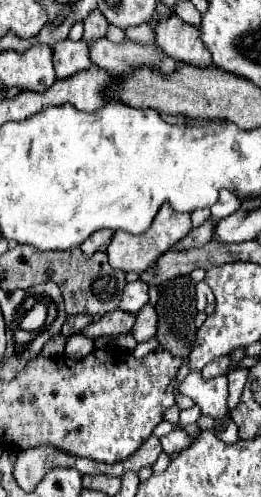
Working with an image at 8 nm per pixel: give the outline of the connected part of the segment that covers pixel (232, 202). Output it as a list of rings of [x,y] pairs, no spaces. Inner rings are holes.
[[[220,190],[222,194],[218,194],[216,204],[210,208],[212,210],[212,218],[218,222],[226,216],[230,216],[230,212],[236,212],[240,208],[240,198],[236,198],[234,192],[230,190]]]

